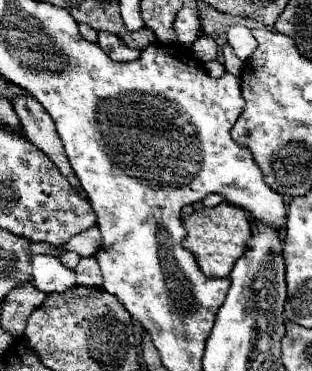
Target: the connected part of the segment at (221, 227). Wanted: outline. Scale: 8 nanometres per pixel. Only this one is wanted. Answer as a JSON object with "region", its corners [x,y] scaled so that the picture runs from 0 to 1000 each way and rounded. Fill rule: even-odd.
{"region":[[[724,542],[692,558],[654,558],[641,569],[622,569],[615,580],[596,580],[583,590],[583,606],[603,623],[583,650],[583,666],[615,677],[635,720],[660,747],[731,747],[750,709],[795,671],[795,650],[808,639],[808,606],[782,563],[731,553]]]}

